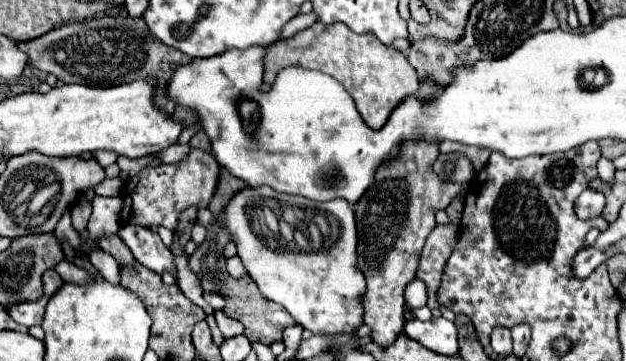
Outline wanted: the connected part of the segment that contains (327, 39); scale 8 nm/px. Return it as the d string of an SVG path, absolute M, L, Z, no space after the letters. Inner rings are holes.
M313 23L311 27L295 33L291 39L277 39L277 43L269 45L265 49L265 85L263 89L269 89L269 85L273 83L277 71L281 67L289 67L289 65L301 65L305 69L319 69L323 73L329 73L331 77L335 77L339 83L343 83L343 87L347 89L347 93L353 97L357 111L361 113L363 121L371 127L371 129L381 129L389 117L389 113L395 109L397 103L401 103L407 95L415 93L419 89L419 79L417 73L413 71L413 67L409 65L409 61L405 59L405 55L389 45L383 45L373 33L353 33L345 23Z

